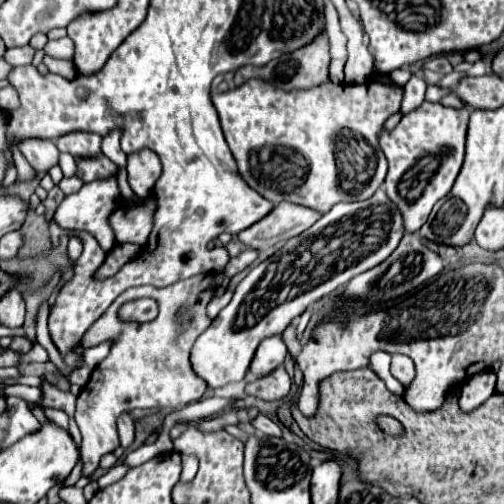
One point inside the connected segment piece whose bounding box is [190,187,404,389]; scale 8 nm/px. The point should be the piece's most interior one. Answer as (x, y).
(354, 237)

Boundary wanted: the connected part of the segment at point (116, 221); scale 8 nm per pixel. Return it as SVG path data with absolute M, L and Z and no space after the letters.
M148 197L138 207L122 207L110 215L110 225L116 233L118 243L146 245L154 217L154 199Z

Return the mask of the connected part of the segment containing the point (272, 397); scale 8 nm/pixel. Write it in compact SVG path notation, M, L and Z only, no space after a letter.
M282 365L274 369L270 375L264 375L262 379L254 379L246 383L248 395L254 395L266 401L280 401L288 395L288 391L290 391L290 377Z

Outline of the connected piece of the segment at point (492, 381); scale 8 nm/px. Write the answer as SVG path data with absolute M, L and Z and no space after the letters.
M484 371L478 375L472 375L464 385L462 385L462 397L460 397L460 407L464 411L470 411L484 403L496 385L496 375L494 371Z

